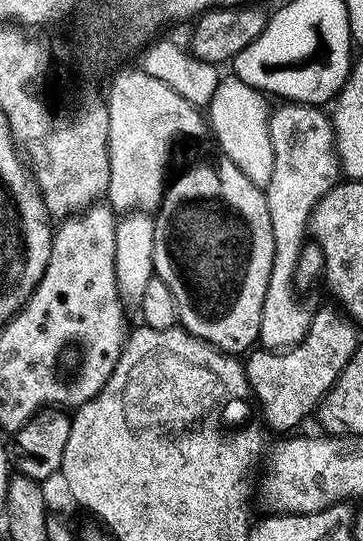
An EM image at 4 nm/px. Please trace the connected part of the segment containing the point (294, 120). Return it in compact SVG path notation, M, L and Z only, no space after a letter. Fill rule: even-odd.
M295 102L281 103L281 108L271 109L268 125L270 126L270 146L274 146L274 174L266 189L270 206L270 226L274 226L274 266L270 266L270 282L266 286L266 302L262 302L262 326L260 327L259 347L264 350L283 350L293 348L312 325L311 307L307 308L296 297L296 267L300 264L300 251L304 248L304 236L309 235L312 211L317 202L329 192L341 179L340 158L336 154L336 136L332 132L329 113L311 104Z

